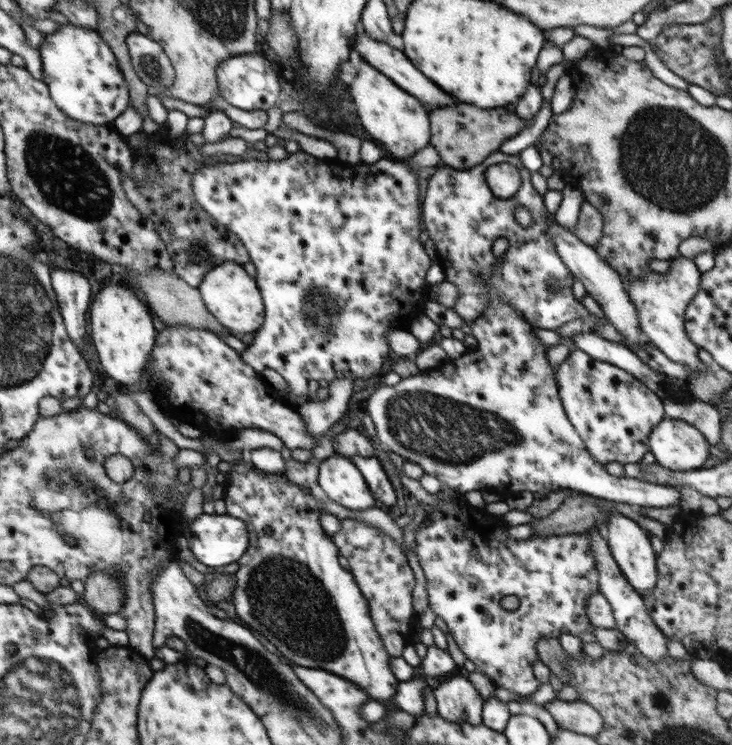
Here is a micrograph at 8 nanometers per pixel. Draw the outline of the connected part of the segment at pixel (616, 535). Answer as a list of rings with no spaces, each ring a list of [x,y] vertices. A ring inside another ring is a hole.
[[[612,513],[603,527],[607,541],[614,557],[614,562],[618,568],[625,574],[629,583],[641,595],[649,593],[649,590],[655,588],[658,580],[658,569],[656,569],[657,552],[654,552],[649,536],[642,527],[633,519],[622,515],[622,513]]]

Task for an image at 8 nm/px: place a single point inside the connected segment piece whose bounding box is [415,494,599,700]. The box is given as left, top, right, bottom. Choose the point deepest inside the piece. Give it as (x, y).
(470, 564)

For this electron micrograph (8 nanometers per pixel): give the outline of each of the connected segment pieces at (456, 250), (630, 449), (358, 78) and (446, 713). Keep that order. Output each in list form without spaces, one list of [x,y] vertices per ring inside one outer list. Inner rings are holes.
[[[495,151],[472,168],[441,166],[430,177],[421,204],[421,220],[427,236],[435,242],[437,260],[445,270],[445,281],[456,286],[460,293],[453,310],[464,321],[472,322],[490,308],[490,296],[496,294],[510,303],[510,308],[518,310],[534,329],[556,331],[567,322],[582,320],[585,329],[596,330],[600,321],[573,295],[575,276],[558,256],[547,229],[551,215],[544,206],[543,195],[533,187],[530,175],[519,154]],[[500,163],[515,166],[521,176],[516,194],[507,199],[494,196],[485,179],[488,167]],[[518,206],[526,206],[531,212],[532,223],[527,228],[516,221],[514,211]],[[497,238],[507,238],[509,244],[498,259],[492,253],[492,244]],[[497,261],[500,267],[493,267]],[[551,280],[559,285],[558,290],[552,292]]]
[[[573,349],[562,364],[556,366],[559,397],[566,411],[566,416],[574,430],[584,441],[590,456],[603,467],[608,462],[622,465],[640,463],[649,451],[649,437],[656,424],[667,416],[663,409],[664,399],[650,390],[641,380],[605,361],[595,360],[582,350]]]
[[[356,49],[350,53],[349,60],[357,70],[355,77],[348,79],[349,94],[365,132],[372,136],[374,142],[382,144],[388,158],[392,160],[401,162],[426,148],[431,139],[431,122],[424,104],[408,91],[399,88],[368,61],[364,61]]]
[[[459,670],[455,674],[442,678],[440,685],[433,688],[433,693],[437,704],[437,714],[444,720],[474,725],[483,724],[482,711],[485,700],[468,680],[466,670]]]

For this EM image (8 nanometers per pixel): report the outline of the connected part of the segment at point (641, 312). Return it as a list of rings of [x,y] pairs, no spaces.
[[[677,254],[669,260],[670,268],[666,273],[652,272],[644,275],[642,280],[624,281],[626,291],[630,295],[630,301],[634,303],[638,311],[638,321],[640,321],[640,331],[644,338],[654,344],[668,360],[689,368],[693,373],[702,373],[710,369],[707,368],[698,358],[699,348],[690,341],[690,337],[685,332],[685,313],[688,304],[700,289],[701,272],[698,270],[693,259]]]

